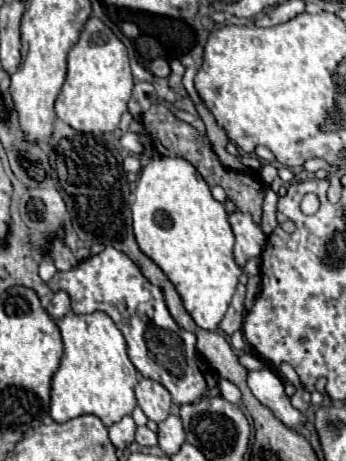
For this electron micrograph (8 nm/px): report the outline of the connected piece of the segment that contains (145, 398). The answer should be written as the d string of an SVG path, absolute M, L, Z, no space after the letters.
M142 377L134 391L136 391L136 399L138 399L140 409L144 411L144 415L150 421L160 423L172 413L172 409L170 409L172 397L164 385L158 385L158 381L150 381L150 379Z

